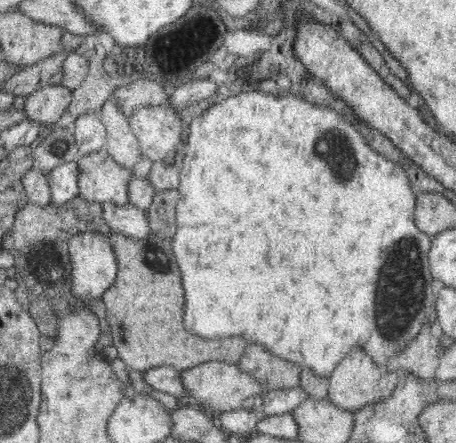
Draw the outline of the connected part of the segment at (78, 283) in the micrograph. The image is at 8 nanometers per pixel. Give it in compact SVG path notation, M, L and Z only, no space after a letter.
M86 231L70 238L69 256L71 256L71 264L73 264L71 291L77 297L100 302L103 293L113 285L117 275L117 256L113 252L112 236L101 232Z

